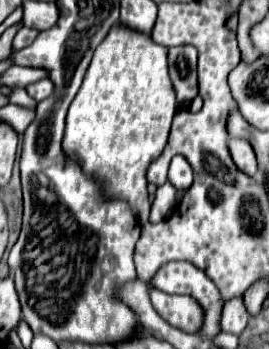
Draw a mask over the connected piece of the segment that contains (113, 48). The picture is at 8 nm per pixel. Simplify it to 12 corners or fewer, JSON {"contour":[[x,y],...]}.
{"contour":[[117,22],[63,150],[147,222],[177,100],[167,46]]}

